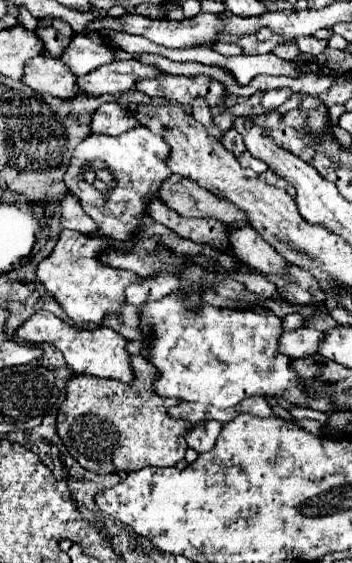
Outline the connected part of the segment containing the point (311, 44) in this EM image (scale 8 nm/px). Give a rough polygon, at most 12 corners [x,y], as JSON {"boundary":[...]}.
{"boundary":[[301,37],[295,43],[303,53],[319,55],[327,39]]}

